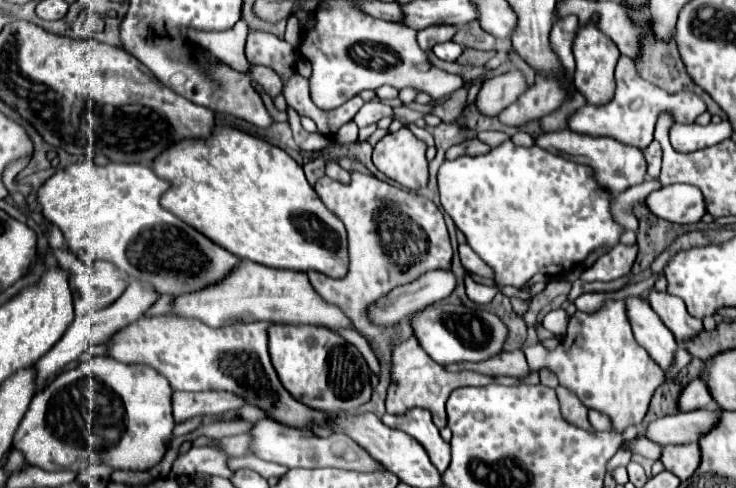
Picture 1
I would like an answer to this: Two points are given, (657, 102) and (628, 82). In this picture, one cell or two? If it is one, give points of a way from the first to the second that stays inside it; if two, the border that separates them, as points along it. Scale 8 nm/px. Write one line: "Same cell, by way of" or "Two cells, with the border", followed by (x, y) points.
Same cell, by way of (643, 93)

